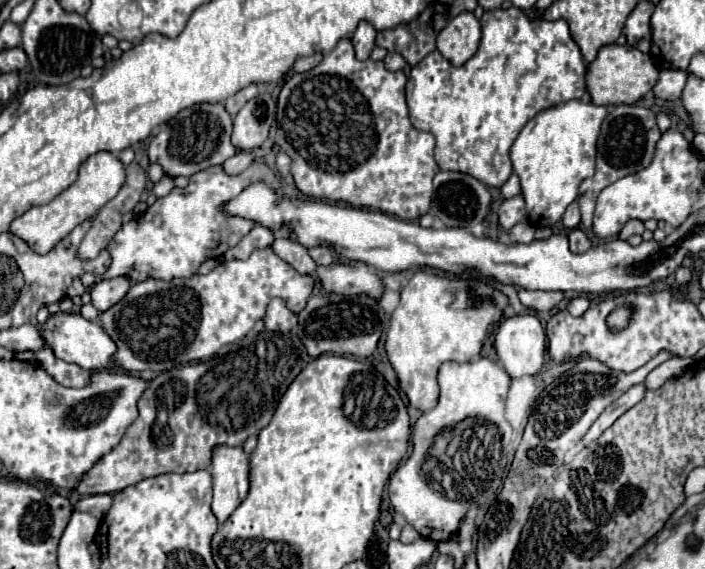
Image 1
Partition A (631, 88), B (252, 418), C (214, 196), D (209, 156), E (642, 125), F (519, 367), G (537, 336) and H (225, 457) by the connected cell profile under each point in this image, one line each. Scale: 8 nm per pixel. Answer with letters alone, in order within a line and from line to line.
A
B
C
D
E
F G
H

